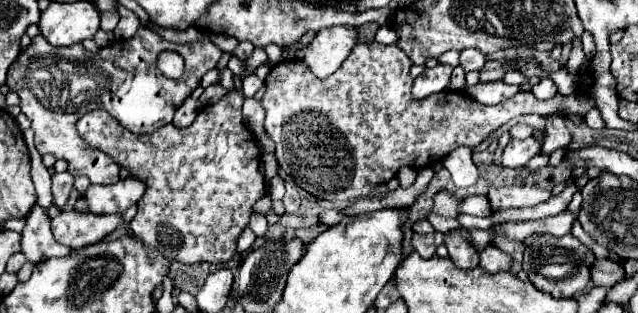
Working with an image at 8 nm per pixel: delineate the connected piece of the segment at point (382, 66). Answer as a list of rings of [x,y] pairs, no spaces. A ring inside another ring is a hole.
[[[377,41],[373,43],[357,43],[351,51],[349,59],[343,61],[341,69],[337,73],[329,75],[327,79],[319,79],[311,73],[309,65],[303,61],[281,61],[277,63],[267,79],[265,79],[265,95],[261,99],[263,109],[267,111],[265,117],[265,131],[275,141],[275,157],[279,167],[307,193],[333,201],[333,203],[345,203],[357,197],[369,197],[375,193],[375,187],[381,183],[391,181],[397,171],[403,165],[421,169],[439,163],[445,155],[449,155],[459,145],[465,145],[473,149],[479,145],[489,133],[505,125],[507,121],[525,115],[551,115],[561,111],[563,115],[577,113],[585,115],[593,105],[591,95],[555,95],[549,101],[539,101],[529,91],[519,91],[517,95],[509,97],[507,101],[501,101],[497,105],[481,105],[467,93],[459,91],[445,91],[445,93],[433,93],[433,97],[415,99],[411,95],[413,79],[409,75],[411,61],[407,53],[399,45],[381,45]]]

